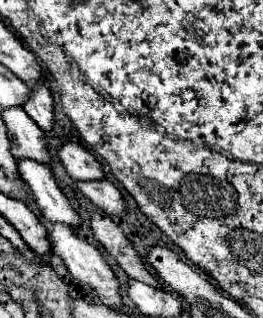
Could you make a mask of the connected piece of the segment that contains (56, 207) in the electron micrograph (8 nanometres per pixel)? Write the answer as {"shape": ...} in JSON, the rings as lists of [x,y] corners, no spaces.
{"shape":[[[21,158],[17,162],[19,162],[19,174],[31,188],[45,218],[53,222],[63,222],[69,226],[79,226],[81,218],[71,208],[67,196],[57,188],[51,176],[51,168],[37,160],[29,160],[29,158]]]}

